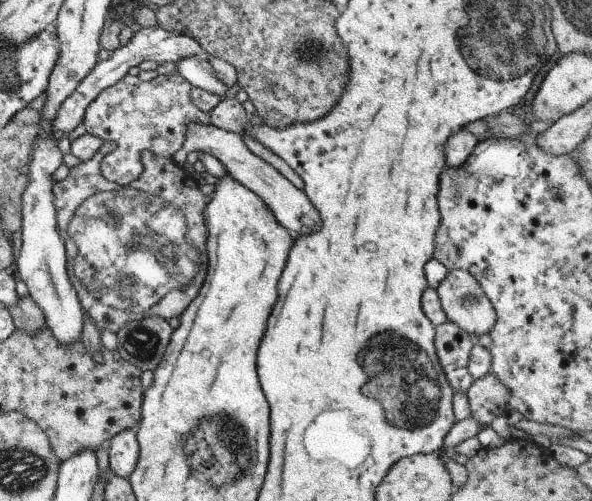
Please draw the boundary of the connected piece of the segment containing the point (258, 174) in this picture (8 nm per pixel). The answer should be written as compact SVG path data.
M188 123L182 146L171 156L171 159L176 164L183 165L186 161L186 154L192 151L208 153L208 155L215 157L236 183L240 183L240 185L246 187L248 191L252 191L254 195L257 195L266 203L266 207L270 209L270 213L278 219L278 223L284 229L294 231L298 235L310 235L310 233L314 233L314 231L320 229L320 217L318 217L316 209L310 205L310 201L306 199L306 195L302 191L298 191L296 187L270 166L270 164L250 152L244 146L242 138L239 135L218 129L210 123L207 125Z

